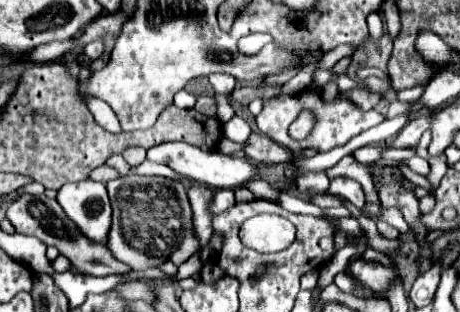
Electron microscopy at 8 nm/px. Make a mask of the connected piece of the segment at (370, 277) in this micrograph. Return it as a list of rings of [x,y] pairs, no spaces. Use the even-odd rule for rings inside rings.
[[[355,260],[351,266],[351,274],[357,280],[361,280],[363,284],[371,286],[375,292],[389,286],[389,276],[391,270],[381,266],[381,264],[371,264],[371,262],[363,262],[363,260]]]

